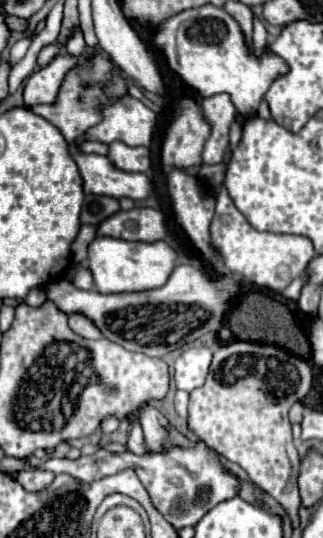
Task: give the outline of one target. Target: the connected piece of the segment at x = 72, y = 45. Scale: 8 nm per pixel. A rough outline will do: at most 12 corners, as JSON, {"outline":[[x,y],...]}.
{"outline":[[75,26],[65,42],[69,54],[83,54],[85,40]]}

